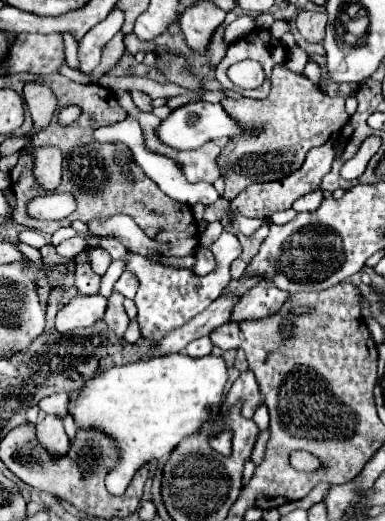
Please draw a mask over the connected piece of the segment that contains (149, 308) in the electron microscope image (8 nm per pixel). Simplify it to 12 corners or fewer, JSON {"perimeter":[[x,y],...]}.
{"perimeter":[[224,231],[200,277],[98,241],[138,277],[142,339],[162,341],[222,295],[242,251]]}

